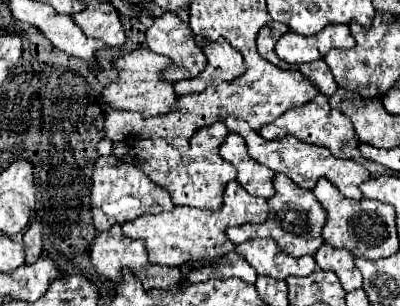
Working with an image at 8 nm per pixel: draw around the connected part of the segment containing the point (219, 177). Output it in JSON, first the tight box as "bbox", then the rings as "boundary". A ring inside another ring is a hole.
{"bbox":[113,122,235,210],"boundary":[[[215,122],[211,126],[199,128],[193,134],[189,141],[187,154],[175,150],[171,144],[163,142],[161,138],[155,138],[155,140],[147,138],[147,140],[137,140],[137,148],[131,148],[129,144],[123,144],[123,142],[115,142],[113,156],[143,170],[157,186],[165,188],[171,194],[173,204],[187,204],[195,208],[219,210],[223,204],[223,188],[229,180],[235,178],[235,168],[217,154],[217,148],[225,140],[227,134],[229,130],[223,128],[221,122]]]}

